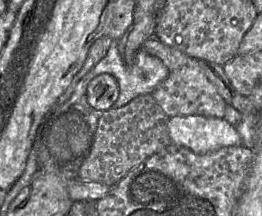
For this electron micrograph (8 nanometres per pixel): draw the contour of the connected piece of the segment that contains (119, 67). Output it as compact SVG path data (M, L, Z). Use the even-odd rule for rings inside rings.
M112 41L105 56L86 74L94 76L109 73L118 82L119 95L113 108L120 108L133 98L152 93L168 76L168 68L161 59L139 49L132 65L125 63L118 48Z

